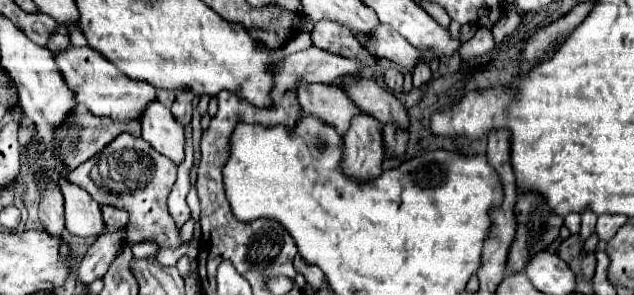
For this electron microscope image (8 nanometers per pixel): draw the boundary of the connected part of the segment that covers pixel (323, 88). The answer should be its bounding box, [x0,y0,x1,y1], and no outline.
[297,81,361,135]

